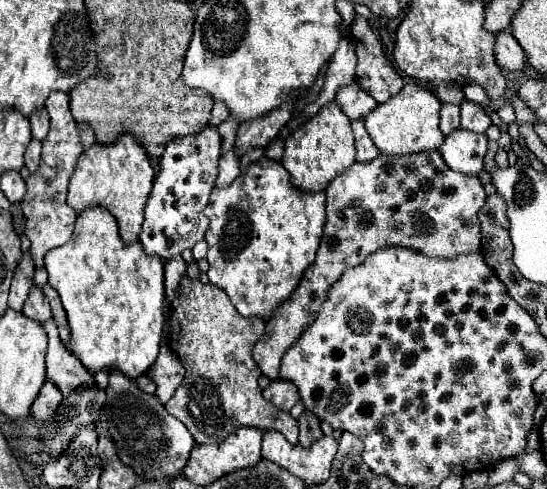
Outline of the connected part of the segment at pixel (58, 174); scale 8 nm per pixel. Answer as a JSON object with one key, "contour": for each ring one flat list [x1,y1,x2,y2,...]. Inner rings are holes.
{"contour":[[57,91,57,95,49,95,45,101,45,109,49,113,51,129,47,139,43,141,43,155,39,169,29,175,27,179,27,195,21,203,23,215,25,215,25,235,31,241,31,259,35,267,43,267,43,257,49,249,65,245,73,235,73,225,77,219,77,213,65,203,67,197,67,185,71,175,75,173,77,159,83,151,77,123,71,117,69,111,69,95]]}

